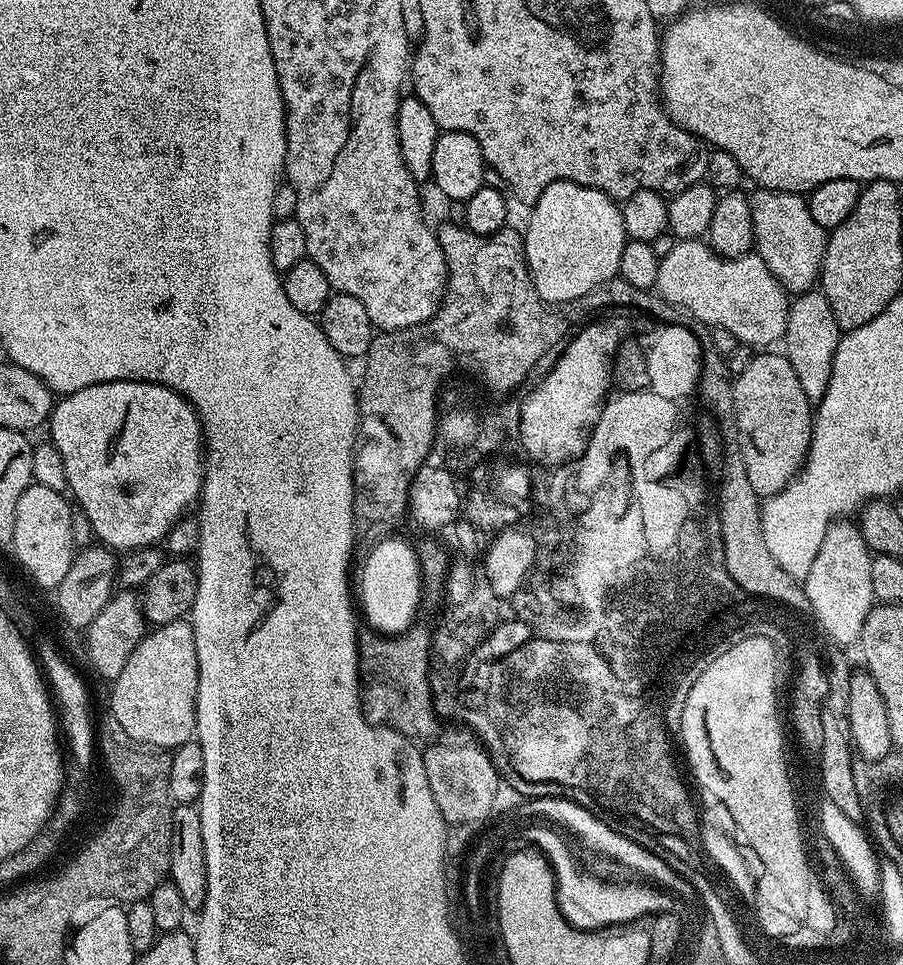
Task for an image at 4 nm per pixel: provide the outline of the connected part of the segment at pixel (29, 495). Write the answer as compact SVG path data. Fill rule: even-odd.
M35 482L28 485L22 498L18 498L10 548L16 551L21 566L48 590L56 589L72 565L74 545L70 532L71 508L72 504L65 493L50 490L50 486Z

